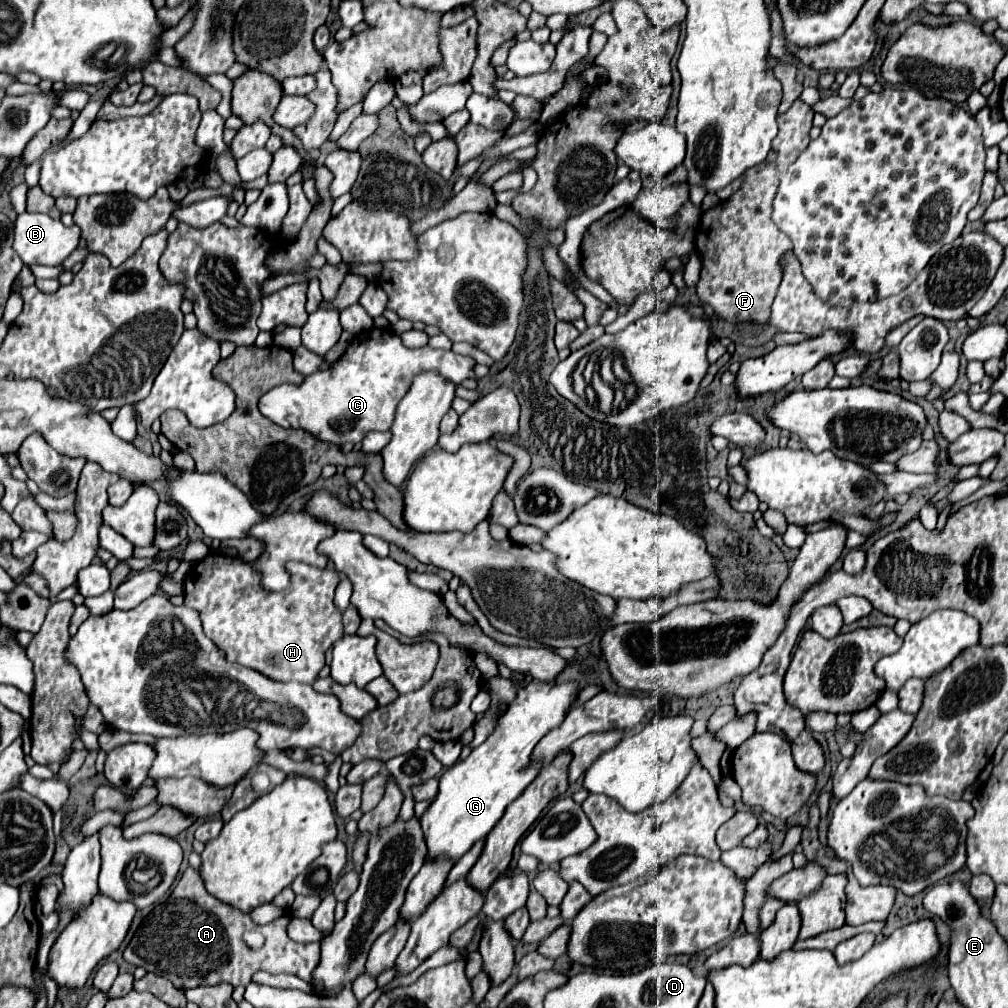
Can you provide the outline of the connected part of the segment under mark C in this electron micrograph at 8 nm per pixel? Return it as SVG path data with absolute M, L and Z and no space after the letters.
M371 328L355 336L345 354L329 370L307 376L303 384L281 384L263 394L259 410L283 428L301 428L325 442L343 446L345 442L361 442L371 430L389 430L395 422L395 408L417 374L439 372L445 380L461 384L465 378L475 378L471 372L473 364L475 360L451 350L445 352L431 346L407 348L401 336L391 330Z

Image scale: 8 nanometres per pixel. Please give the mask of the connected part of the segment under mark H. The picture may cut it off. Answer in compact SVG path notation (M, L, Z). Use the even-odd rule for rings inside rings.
M209 554L193 564L185 578L185 606L201 614L205 634L227 654L227 660L255 668L273 680L311 684L325 666L325 652L343 636L341 614L333 604L333 592L339 584L339 576L331 568L321 570L301 562L291 562L287 568L293 576L291 586L283 592L267 592L261 588L259 576L249 562L227 554Z

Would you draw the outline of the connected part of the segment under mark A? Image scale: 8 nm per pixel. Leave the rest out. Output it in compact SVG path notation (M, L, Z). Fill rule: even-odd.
M187 868L181 876L181 880L177 882L177 886L173 888L171 896L163 904L157 904L153 908L153 912L147 916L147 924L143 920L143 924L139 926L139 930L131 938L129 946L125 948L123 956L133 966L143 966L149 972L155 972L157 976L169 978L181 990L195 988L195 986L215 986L221 982L227 982L233 988L235 986L247 986L251 982L251 974L257 970L265 970L269 974L293 974L293 976L299 976L305 982L309 982L311 972L319 964L319 944L317 942L315 944L293 942L287 936L289 922L291 922L291 916L283 914L265 926L253 924L245 912L235 912L235 908L231 908L229 904L215 900L205 890L205 884L203 884L203 878L199 876L199 872L195 872L193 868ZM245 930L261 932L265 936L265 944L261 948L247 946L247 942L243 940Z

